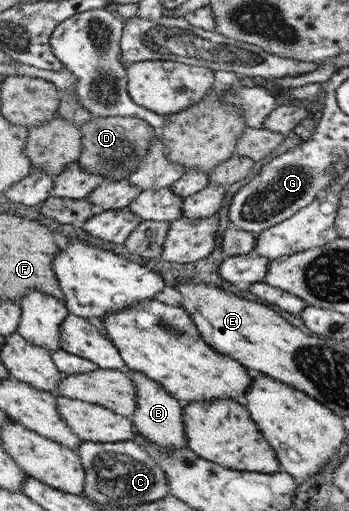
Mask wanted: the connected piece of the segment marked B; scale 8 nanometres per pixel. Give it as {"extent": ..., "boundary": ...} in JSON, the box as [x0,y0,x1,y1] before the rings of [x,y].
{"extent":[123,366,188,451],"boundary":[[[126,366],[123,372],[128,373],[136,386],[136,413],[130,418],[135,425],[135,430],[149,438],[160,449],[173,451],[174,449],[185,449],[188,447],[184,428],[184,406],[164,388],[160,382],[145,377],[144,373],[135,369],[128,369]]]}

